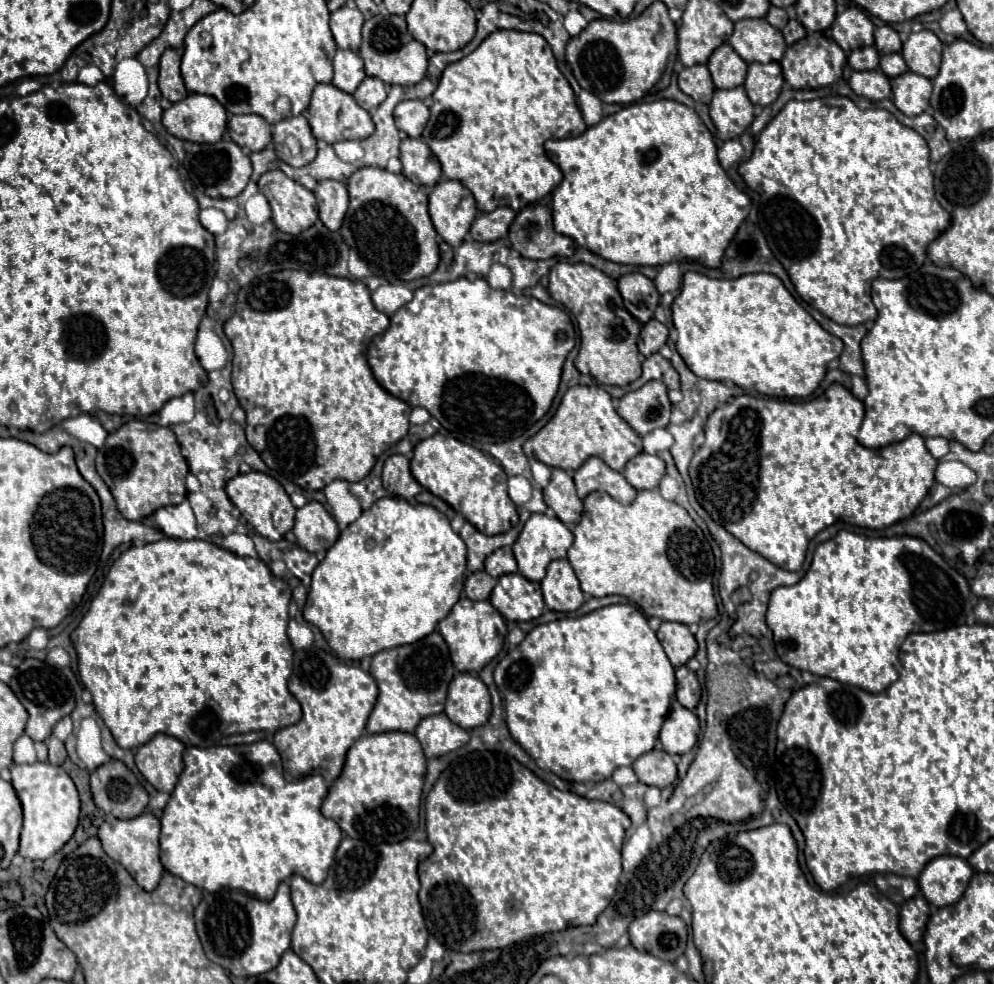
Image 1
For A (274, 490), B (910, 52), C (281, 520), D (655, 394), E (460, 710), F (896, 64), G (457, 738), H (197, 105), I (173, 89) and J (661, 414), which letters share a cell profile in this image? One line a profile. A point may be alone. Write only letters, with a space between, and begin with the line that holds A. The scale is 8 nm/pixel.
A C
B
D J
E
F
G
H
I

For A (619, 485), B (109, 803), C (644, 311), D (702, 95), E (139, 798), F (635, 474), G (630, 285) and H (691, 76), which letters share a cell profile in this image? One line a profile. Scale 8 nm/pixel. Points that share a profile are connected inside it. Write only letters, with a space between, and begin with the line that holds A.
A
B E
C G
D H
F

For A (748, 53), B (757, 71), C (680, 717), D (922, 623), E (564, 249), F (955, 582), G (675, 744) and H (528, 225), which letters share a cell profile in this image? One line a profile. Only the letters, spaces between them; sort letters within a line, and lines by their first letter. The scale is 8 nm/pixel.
A
B
C G
D F
E H

